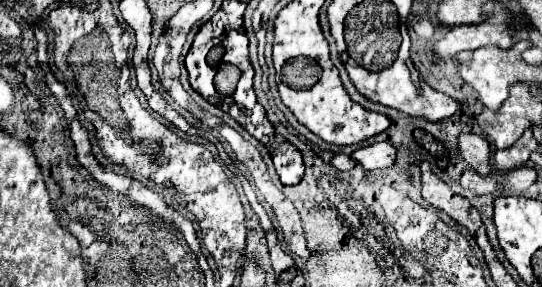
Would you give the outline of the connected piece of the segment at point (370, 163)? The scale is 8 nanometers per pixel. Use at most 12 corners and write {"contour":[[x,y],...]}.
{"contour":[[390,142],[352,152],[366,170],[388,168],[396,160]]}

